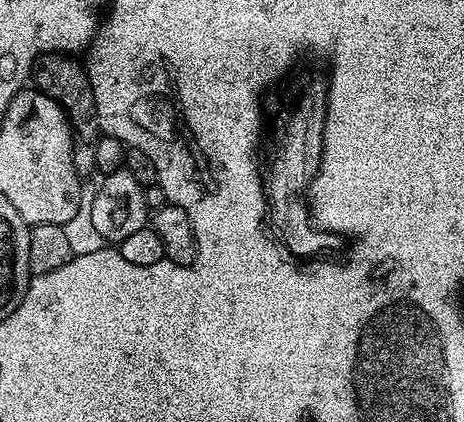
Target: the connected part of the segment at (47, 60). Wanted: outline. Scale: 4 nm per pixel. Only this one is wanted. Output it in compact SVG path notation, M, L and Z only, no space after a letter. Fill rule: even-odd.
M42 54L37 59L31 75L31 82L38 90L42 90L51 100L55 100L69 120L69 128L73 132L73 163L78 174L89 176L96 171L95 146L97 139L102 137L101 125L97 123L97 105L93 89L89 83L86 67L81 66L69 56Z

